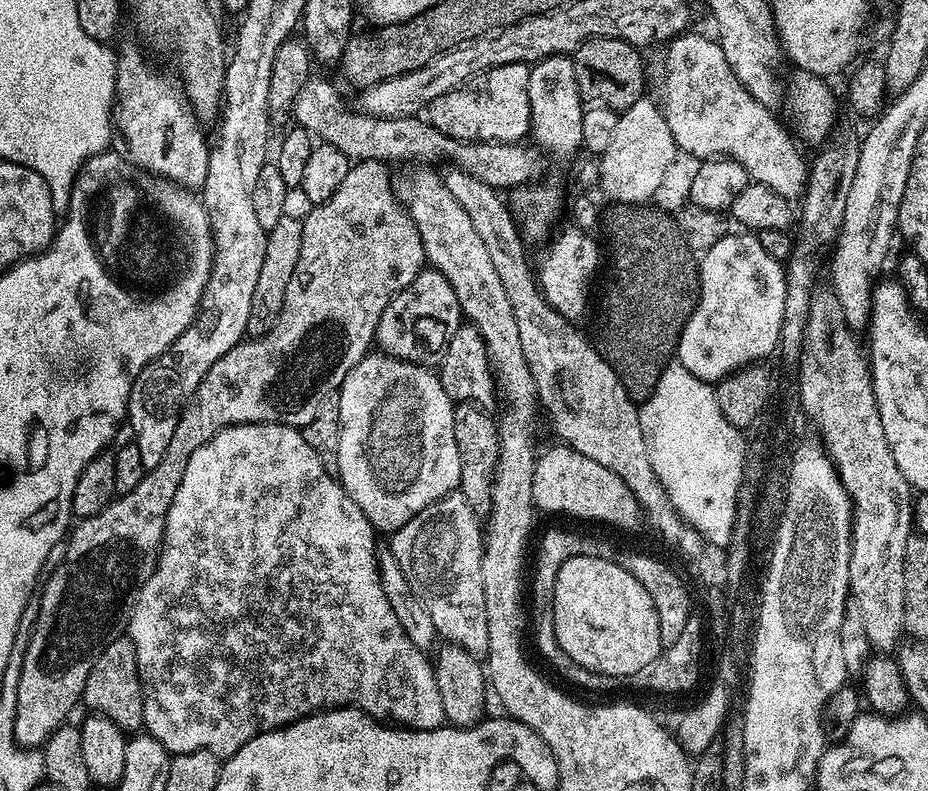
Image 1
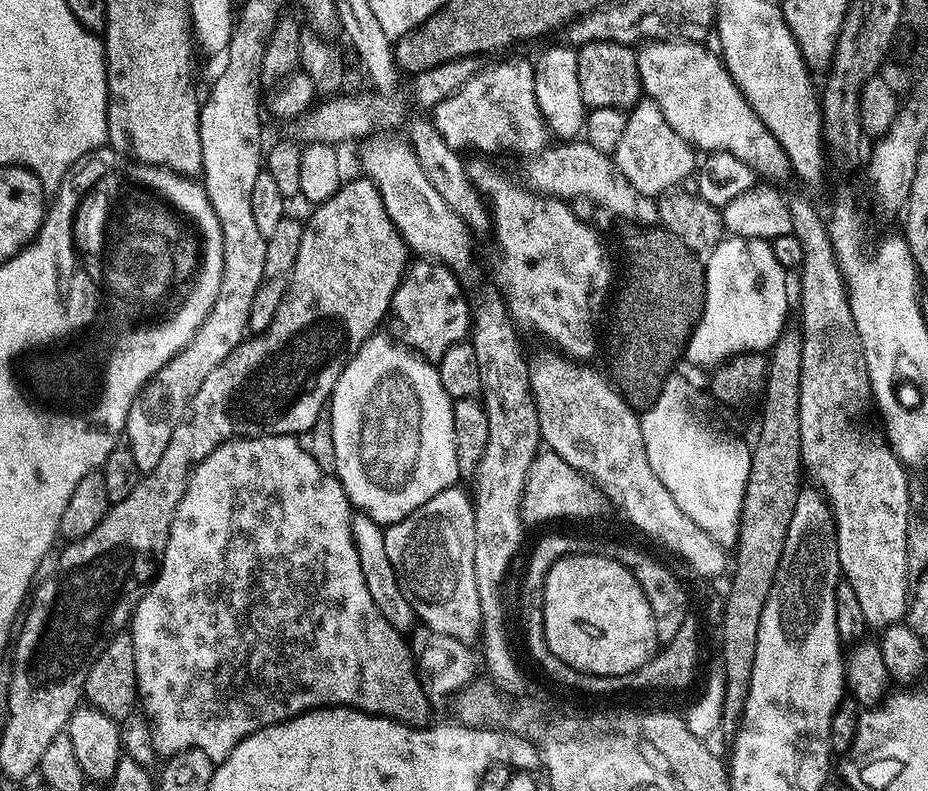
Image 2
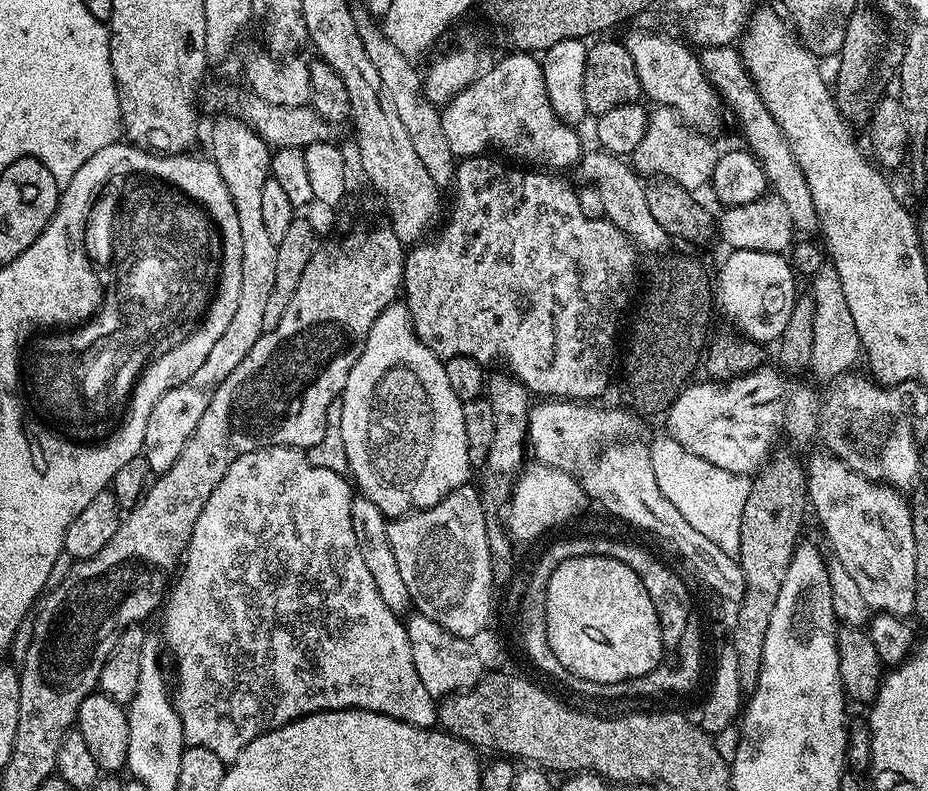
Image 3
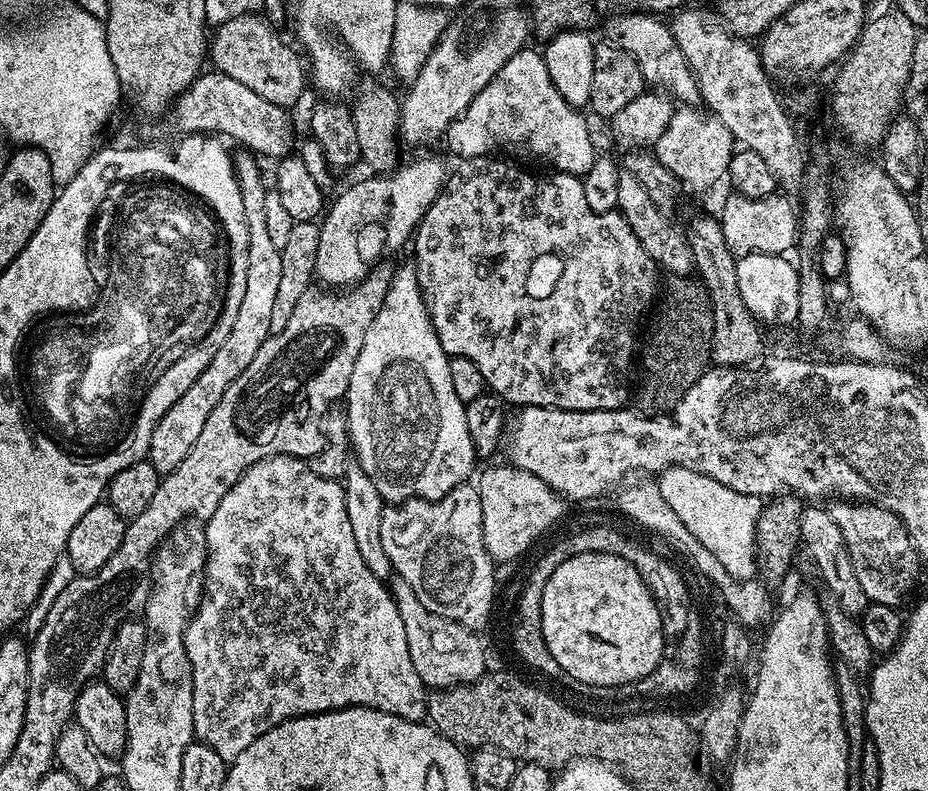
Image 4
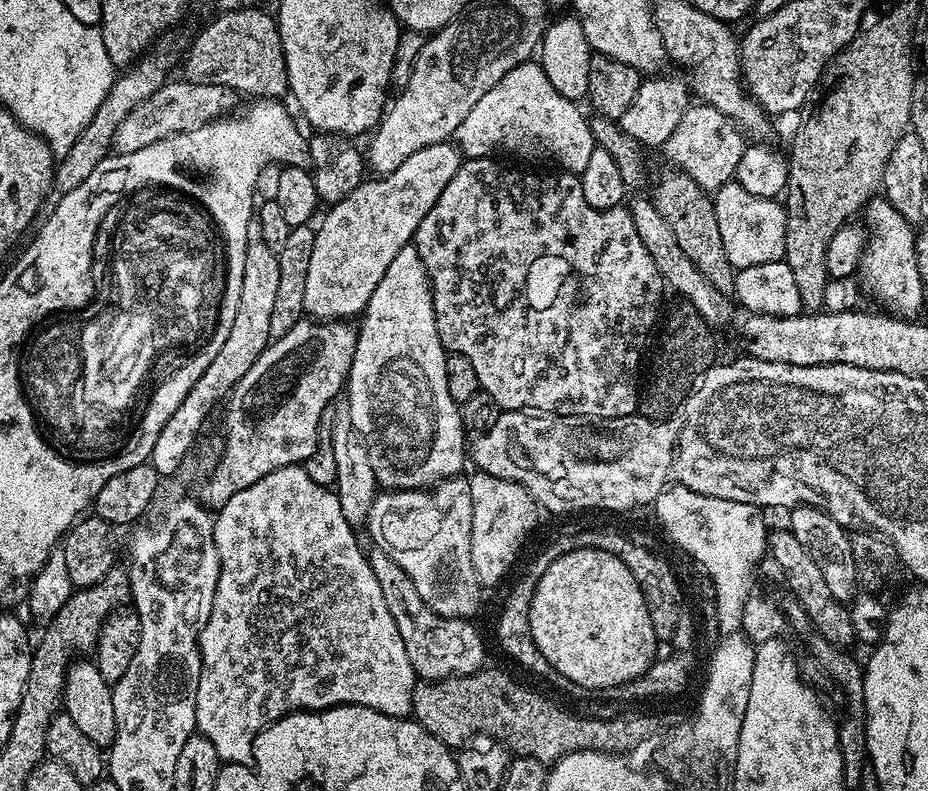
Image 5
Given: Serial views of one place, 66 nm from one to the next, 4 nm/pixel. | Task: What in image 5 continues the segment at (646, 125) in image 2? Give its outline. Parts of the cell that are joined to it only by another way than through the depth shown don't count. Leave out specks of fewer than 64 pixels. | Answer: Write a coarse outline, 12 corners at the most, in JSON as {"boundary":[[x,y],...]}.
{"boundary":[[693,103],[662,145],[667,163],[715,190],[738,170],[736,121]]}

